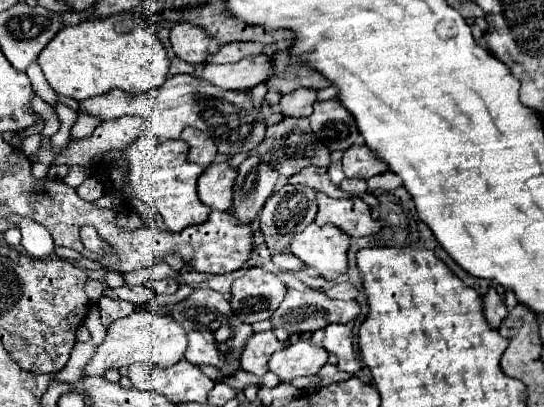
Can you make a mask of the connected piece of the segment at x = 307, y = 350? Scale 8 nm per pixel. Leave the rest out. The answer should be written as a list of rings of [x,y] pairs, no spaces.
[[[301,339],[281,351],[269,361],[269,371],[279,375],[283,381],[291,381],[301,375],[315,375],[329,359],[329,353],[313,345],[309,339]]]

